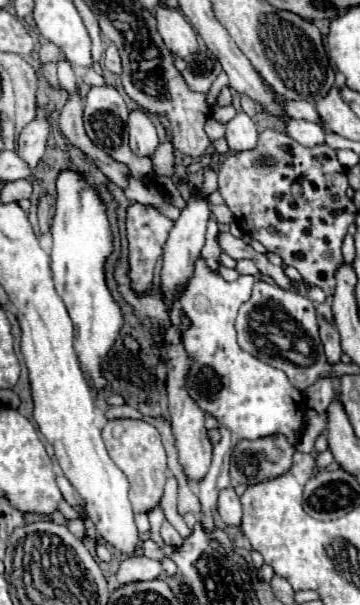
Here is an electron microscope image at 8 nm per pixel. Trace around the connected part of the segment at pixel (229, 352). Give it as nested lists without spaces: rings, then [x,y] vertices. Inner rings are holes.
[[[196,260],[194,276],[180,298],[182,310],[190,320],[190,326],[182,332],[184,350],[192,358],[186,388],[192,400],[196,400],[206,414],[218,420],[220,432],[220,442],[214,444],[212,466],[198,482],[198,498],[202,506],[200,526],[206,534],[216,526],[214,512],[220,490],[232,484],[228,476],[228,462],[234,446],[243,439],[255,440],[276,434],[284,434],[290,444],[296,444],[304,428],[304,412],[300,408],[302,392],[290,384],[282,370],[260,362],[252,354],[244,352],[236,342],[234,320],[240,304],[250,299],[255,280],[254,276],[238,276],[234,282],[226,282],[218,272],[210,270],[204,260]]]

